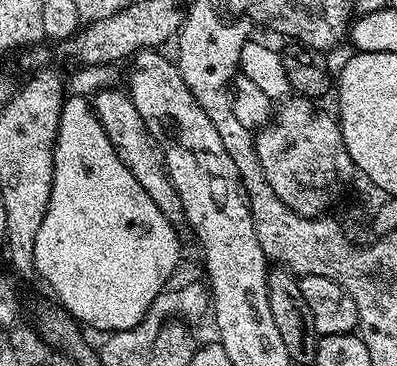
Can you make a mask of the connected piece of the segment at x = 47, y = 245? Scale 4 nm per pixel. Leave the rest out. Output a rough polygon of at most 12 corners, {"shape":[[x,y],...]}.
{"shape":[[85,96],[61,105],[36,274],[77,324],[134,329],[177,228]]}

